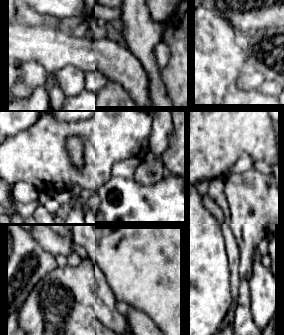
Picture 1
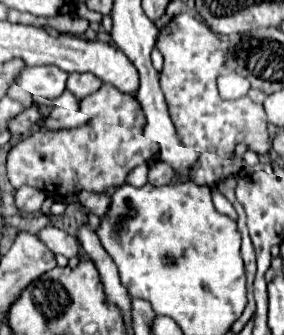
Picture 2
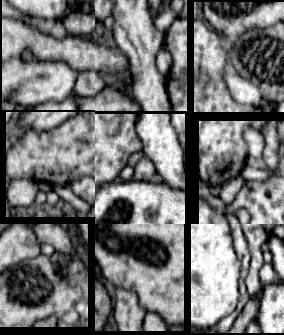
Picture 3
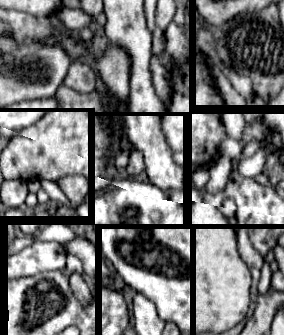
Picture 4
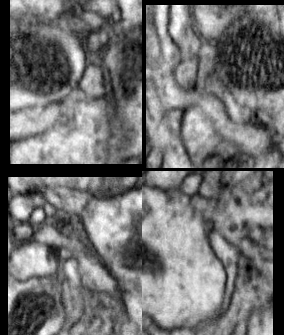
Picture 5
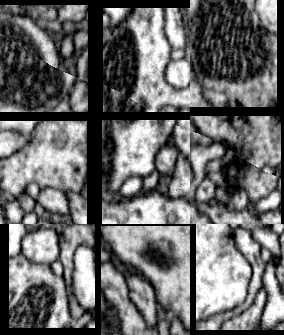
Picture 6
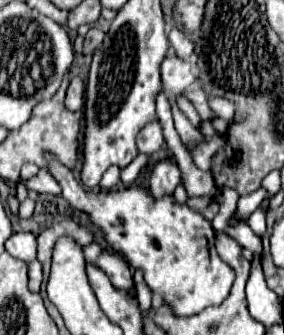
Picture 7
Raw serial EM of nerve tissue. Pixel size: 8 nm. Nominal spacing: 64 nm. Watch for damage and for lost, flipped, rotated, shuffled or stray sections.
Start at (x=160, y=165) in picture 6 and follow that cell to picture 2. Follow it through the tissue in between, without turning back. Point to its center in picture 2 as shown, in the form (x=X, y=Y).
(x=160, y=174)

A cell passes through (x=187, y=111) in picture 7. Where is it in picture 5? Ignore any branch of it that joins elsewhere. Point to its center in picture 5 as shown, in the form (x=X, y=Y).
(x=199, y=137)

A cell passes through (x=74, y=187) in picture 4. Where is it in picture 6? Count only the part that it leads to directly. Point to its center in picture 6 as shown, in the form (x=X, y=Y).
(x=54, y=200)

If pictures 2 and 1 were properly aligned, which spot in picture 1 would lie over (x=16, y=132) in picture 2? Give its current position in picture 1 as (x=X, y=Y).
(x=8, y=129)

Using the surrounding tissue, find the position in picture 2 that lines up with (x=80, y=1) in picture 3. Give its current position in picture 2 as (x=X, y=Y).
(x=71, y=1)

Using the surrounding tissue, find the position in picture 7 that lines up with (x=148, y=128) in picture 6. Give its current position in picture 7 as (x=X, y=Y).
(x=132, y=116)

